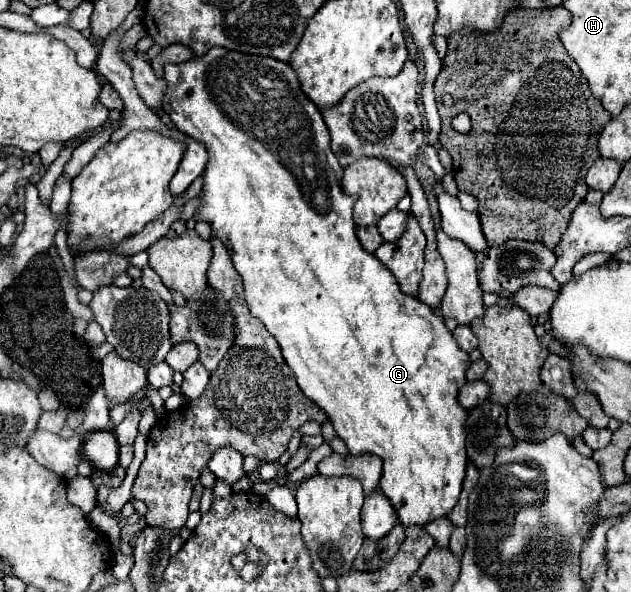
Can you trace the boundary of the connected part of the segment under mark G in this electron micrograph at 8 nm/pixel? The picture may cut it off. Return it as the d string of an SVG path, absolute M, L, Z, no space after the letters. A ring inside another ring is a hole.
M216 47L216 49L208 51L204 57L194 57L180 65L166 65L164 79L168 83L164 111L170 115L170 119L174 121L174 125L180 131L184 131L192 139L198 139L200 143L204 143L208 149L208 155L210 155L206 173L204 173L204 187L200 193L202 211L198 209L196 221L200 221L200 219L208 221L212 227L212 237L218 237L228 247L232 263L234 263L236 271L242 275L246 303L248 303L250 313L266 325L266 329L272 333L272 337L276 337L276 341L282 349L282 357L284 357L286 365L292 369L292 373L296 375L296 381L302 387L302 393L308 395L318 407L322 407L326 411L326 415L330 417L330 421L336 429L336 435L340 439L344 439L344 443L348 445L348 451L352 455L372 453L384 461L380 491L392 501L400 523L404 527L410 523L422 525L436 517L446 517L448 511L458 501L460 487L462 487L462 481L466 475L466 463L468 463L466 439L464 439L464 431L462 431L464 419L466 419L466 409L462 409L458 405L456 395L458 395L458 389L466 383L464 373L470 365L470 359L468 359L468 353L458 347L452 333L446 329L442 317L434 315L434 311L428 305L420 303L416 297L402 293L394 275L372 253L368 253L360 247L360 241L356 239L356 225L352 221L354 199L352 199L352 195L344 193L344 189L340 187L342 167L340 167L338 159L334 157L334 153L330 151L330 135L328 135L326 123L322 121L320 109L304 95L304 91L296 79L296 73L288 63L276 61L272 57L258 57L258 55L228 51L222 47ZM292 167L300 167L298 175L294 175Z

